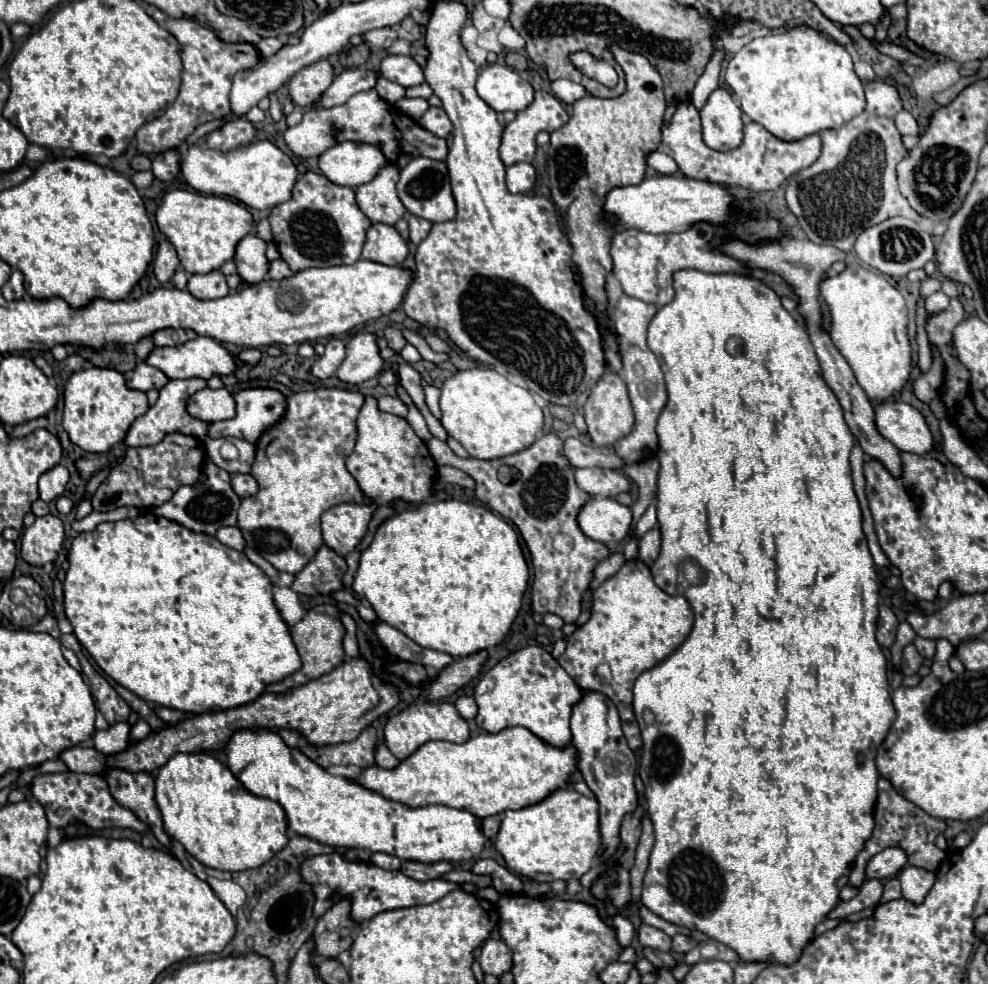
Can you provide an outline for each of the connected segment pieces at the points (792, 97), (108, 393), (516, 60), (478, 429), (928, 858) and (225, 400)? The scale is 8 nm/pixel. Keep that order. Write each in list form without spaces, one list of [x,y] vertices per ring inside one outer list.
[[[795,27],[785,33],[753,39],[729,61],[725,79],[733,93],[741,99],[741,111],[781,141],[799,141],[829,127],[837,129],[865,109],[863,85],[853,71],[853,61],[845,47],[831,43],[819,31],[809,27]]]
[[[91,367],[73,373],[65,385],[63,399],[63,427],[69,433],[71,441],[89,453],[109,451],[115,443],[119,443],[125,437],[131,423],[149,409],[147,395],[143,391],[129,389],[123,373],[101,367]]]
[[[507,53],[505,55],[505,61],[507,61],[507,65],[509,67],[513,67],[513,69],[517,69],[519,73],[523,73],[523,71],[527,71],[527,59],[521,55],[521,53]]]
[[[465,369],[451,375],[441,385],[439,405],[443,413],[441,425],[445,427],[449,437],[457,439],[465,447],[465,451],[475,459],[499,459],[511,453],[519,453],[527,449],[537,439],[537,433],[543,429],[543,411],[535,405],[531,393],[525,387],[511,383],[495,369]]]
[[[881,777],[879,779],[879,797],[877,797],[877,807],[875,807],[875,831],[871,835],[871,839],[865,843],[863,851],[857,855],[855,859],[855,867],[851,871],[851,877],[849,877],[849,885],[853,887],[859,887],[865,879],[865,867],[867,867],[867,861],[877,855],[879,851],[883,851],[885,847],[891,847],[891,845],[899,845],[907,857],[909,857],[909,865],[919,865],[927,871],[937,871],[941,861],[945,859],[945,851],[939,851],[935,847],[935,837],[939,833],[945,831],[945,821],[939,819],[939,817],[931,817],[927,815],[921,807],[917,807],[915,803],[911,803],[909,799],[905,799],[903,795],[899,795],[891,781]]]
[[[207,387],[191,395],[187,403],[187,411],[195,419],[201,419],[205,423],[215,423],[215,421],[235,417],[235,399],[233,399],[233,393],[225,387],[221,389]]]

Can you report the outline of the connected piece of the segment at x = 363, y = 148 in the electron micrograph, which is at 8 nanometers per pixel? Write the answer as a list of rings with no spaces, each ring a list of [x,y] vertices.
[[[343,141],[319,157],[319,169],[331,183],[353,189],[371,181],[385,165],[387,161],[379,147],[353,141]]]

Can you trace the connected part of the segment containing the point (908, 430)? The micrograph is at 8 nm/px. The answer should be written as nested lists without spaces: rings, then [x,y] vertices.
[[[885,401],[877,407],[877,429],[899,451],[925,455],[933,449],[933,433],[925,417],[915,407],[903,401]]]

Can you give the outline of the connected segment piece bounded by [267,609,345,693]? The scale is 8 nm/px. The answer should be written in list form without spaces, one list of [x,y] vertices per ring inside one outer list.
[[[309,609],[305,613],[305,617],[291,627],[291,637],[293,637],[293,643],[301,655],[301,661],[303,661],[303,667],[285,677],[283,681],[279,683],[273,683],[267,687],[269,693],[285,693],[287,689],[293,689],[293,687],[299,687],[299,685],[305,685],[307,681],[313,681],[313,679],[319,679],[323,673],[329,673],[333,667],[341,665],[343,659],[345,659],[345,653],[343,653],[343,635],[345,635],[345,629],[341,625],[339,619],[323,613],[321,609]]]

